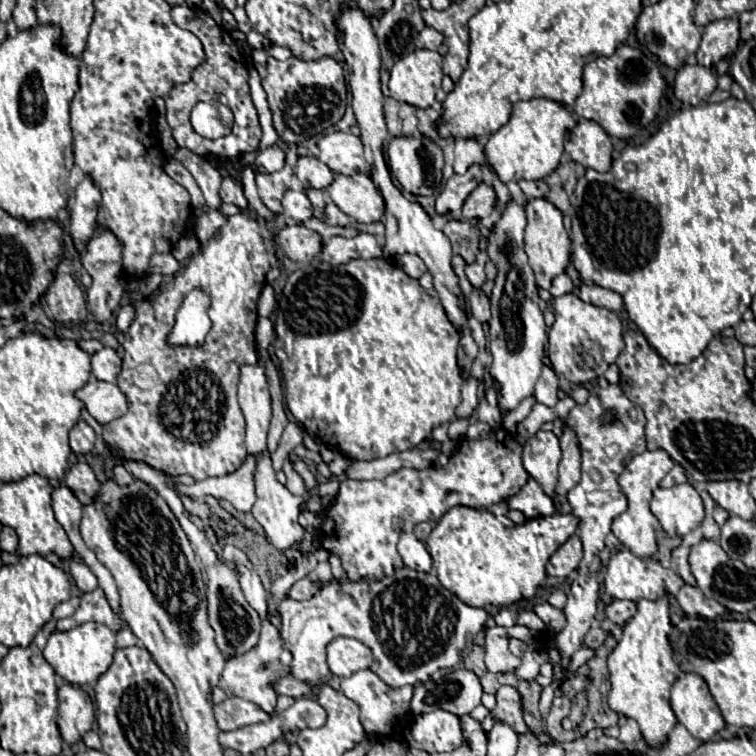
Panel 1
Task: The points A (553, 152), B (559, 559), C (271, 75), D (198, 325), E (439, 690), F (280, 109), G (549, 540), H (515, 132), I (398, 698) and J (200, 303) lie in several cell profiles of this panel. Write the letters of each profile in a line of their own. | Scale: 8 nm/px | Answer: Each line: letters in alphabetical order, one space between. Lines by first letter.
A H
B
C F
D J
E
G
I

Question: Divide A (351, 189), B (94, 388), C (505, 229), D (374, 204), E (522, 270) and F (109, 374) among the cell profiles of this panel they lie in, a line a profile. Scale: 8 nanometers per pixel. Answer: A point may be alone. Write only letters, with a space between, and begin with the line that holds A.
A D
B
C E
F

